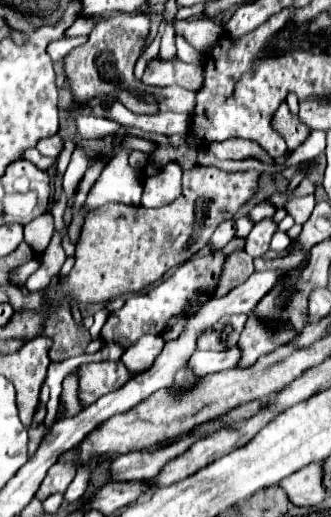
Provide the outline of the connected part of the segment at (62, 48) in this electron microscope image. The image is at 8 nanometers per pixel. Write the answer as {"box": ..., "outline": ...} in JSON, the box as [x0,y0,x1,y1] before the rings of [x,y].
{"box":[46,36,88,62],"outline":[[[88,36],[64,37],[58,40],[58,42],[50,42],[48,48],[46,48],[46,52],[48,52],[50,58],[56,62],[56,60],[64,58],[72,48],[76,48],[76,46],[80,46],[82,42],[86,42],[87,39]]]}

